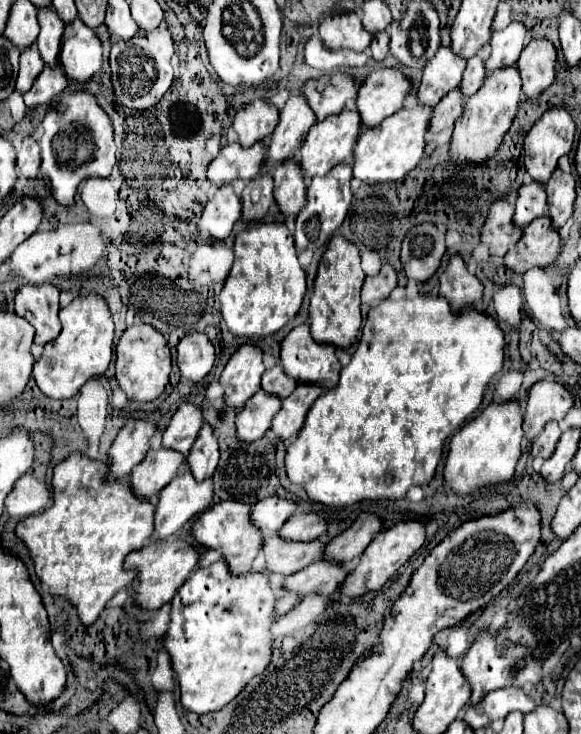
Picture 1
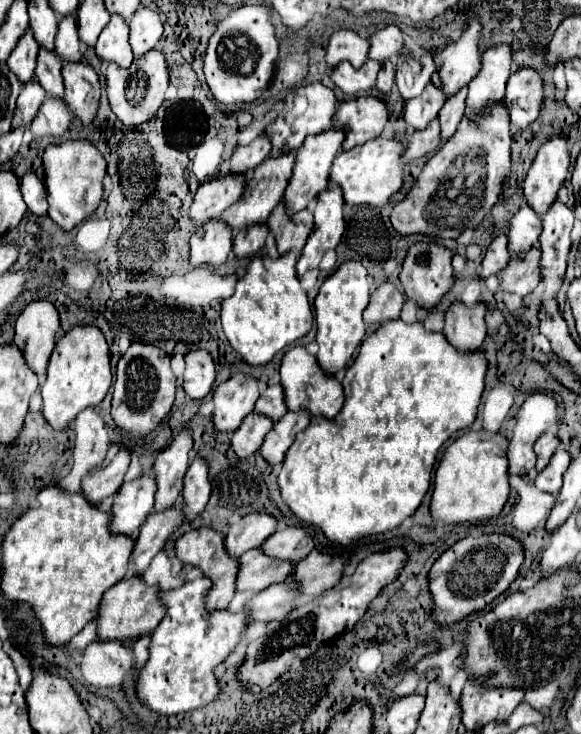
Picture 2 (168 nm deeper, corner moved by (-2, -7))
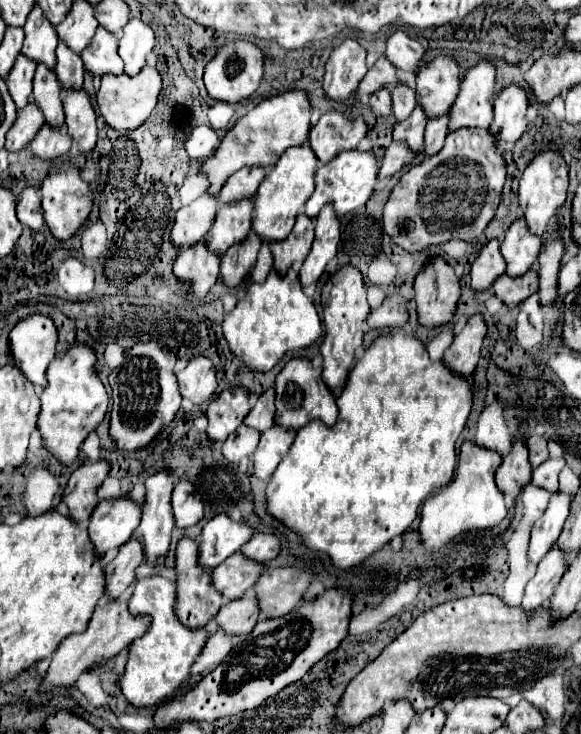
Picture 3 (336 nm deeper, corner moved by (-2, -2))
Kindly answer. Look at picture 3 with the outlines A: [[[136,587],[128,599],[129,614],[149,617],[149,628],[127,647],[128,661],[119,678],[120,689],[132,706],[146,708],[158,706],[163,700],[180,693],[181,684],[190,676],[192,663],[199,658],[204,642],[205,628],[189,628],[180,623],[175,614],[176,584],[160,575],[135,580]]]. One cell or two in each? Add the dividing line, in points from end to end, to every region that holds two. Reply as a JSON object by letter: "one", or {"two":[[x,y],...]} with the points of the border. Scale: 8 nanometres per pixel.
{"A":"one"}

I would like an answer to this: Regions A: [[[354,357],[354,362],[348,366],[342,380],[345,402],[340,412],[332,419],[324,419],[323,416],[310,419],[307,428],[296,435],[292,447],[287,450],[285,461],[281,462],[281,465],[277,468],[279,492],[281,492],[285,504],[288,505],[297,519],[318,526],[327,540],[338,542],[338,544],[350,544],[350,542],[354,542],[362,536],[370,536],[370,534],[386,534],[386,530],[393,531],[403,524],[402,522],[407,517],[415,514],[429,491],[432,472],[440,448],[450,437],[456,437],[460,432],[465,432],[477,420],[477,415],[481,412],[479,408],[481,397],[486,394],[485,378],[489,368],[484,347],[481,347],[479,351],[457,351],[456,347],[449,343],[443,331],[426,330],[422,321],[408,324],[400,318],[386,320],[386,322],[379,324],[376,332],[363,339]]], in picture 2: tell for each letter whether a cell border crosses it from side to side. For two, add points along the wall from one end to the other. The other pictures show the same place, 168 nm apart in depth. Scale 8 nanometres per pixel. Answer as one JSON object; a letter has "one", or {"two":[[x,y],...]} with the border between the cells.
{"A":"one"}

